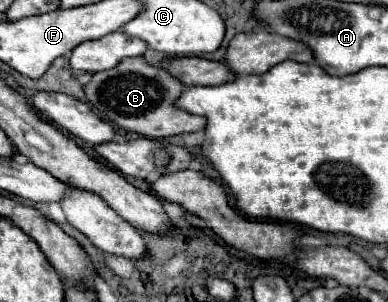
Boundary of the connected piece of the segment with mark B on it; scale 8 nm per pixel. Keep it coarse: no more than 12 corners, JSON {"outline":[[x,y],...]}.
{"outline":[[139,58],[83,90],[127,132],[167,138],[205,118],[173,106],[183,84]]}

